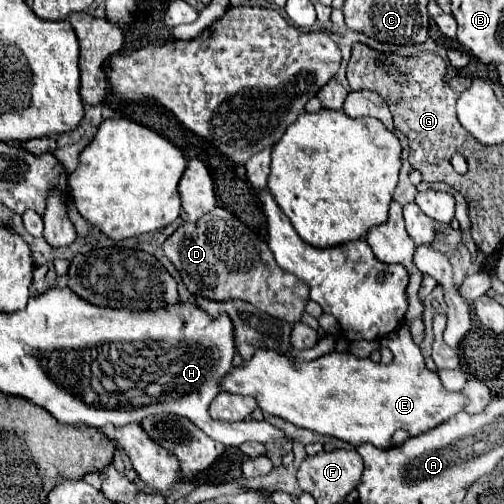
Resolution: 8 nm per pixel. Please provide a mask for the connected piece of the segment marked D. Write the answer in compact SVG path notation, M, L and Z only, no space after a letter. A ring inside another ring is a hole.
M222 207L212 209L210 213L200 217L196 223L180 225L164 241L164 253L174 263L174 267L180 271L180 277L182 277L186 289L194 297L210 297L214 301L244 299L244 301L250 301L254 307L262 309L264 313L270 313L270 315L274 315L278 319L290 321L290 323L298 323L300 321L300 315L302 315L302 311L306 307L306 301L310 299L308 285L304 281L300 281L298 277L282 271L276 265L266 241L262 241L252 229L248 229L242 221L238 221L234 215L230 215Z

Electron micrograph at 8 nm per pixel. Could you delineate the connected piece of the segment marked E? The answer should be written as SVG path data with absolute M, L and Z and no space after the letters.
M406 325L394 329L394 333L386 335L381 340L381 346L386 346L393 354L393 359L388 365L372 363L370 359L360 359L350 353L328 353L316 361L298 361L282 353L274 353L268 349L258 349L250 361L244 361L242 367L234 367L224 379L220 389L236 395L252 395L258 401L258 407L264 413L282 417L298 427L330 435L352 445L372 443L374 447L388 449L394 431L404 429L408 435L426 433L440 423L448 421L452 415L466 407L466 395L462 391L446 391L438 373L426 369L424 357L420 347L412 341L412 335Z

